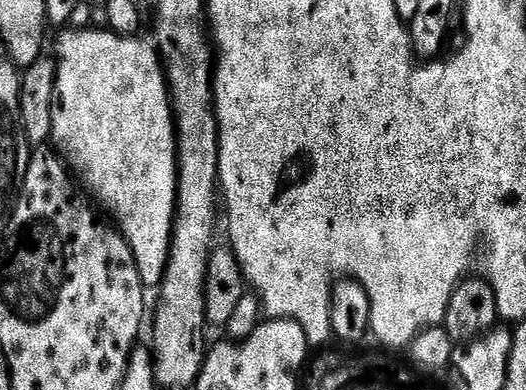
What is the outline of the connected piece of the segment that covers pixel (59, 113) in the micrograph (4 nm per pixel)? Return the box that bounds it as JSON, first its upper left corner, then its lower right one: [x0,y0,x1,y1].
[50,29,177,288]

